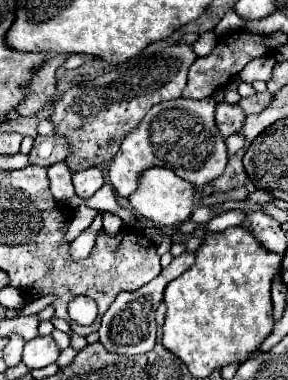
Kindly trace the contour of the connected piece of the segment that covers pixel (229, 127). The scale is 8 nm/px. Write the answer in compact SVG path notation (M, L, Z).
M220 102L216 106L216 126L222 136L238 134L240 128L244 126L244 120L246 120L246 114L238 104Z

